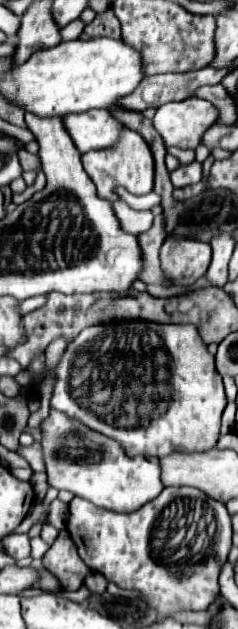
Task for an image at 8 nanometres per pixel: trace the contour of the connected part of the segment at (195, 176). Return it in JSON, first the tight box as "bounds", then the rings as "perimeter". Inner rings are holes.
{"bounds":[170,160,202,188],"perimeter":[[[196,160],[188,166],[180,166],[174,172],[170,172],[170,180],[172,180],[174,188],[192,186],[192,184],[200,182],[200,178],[202,178],[202,164],[196,162]]]}

